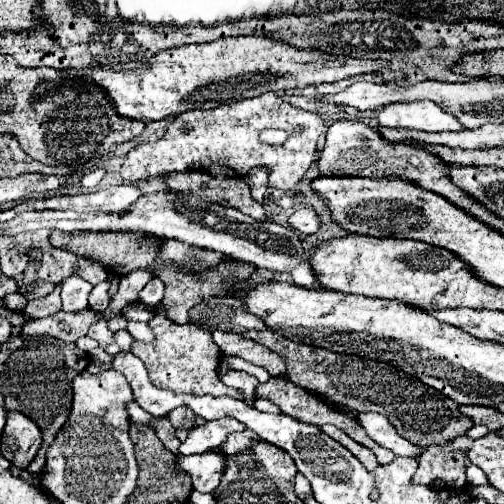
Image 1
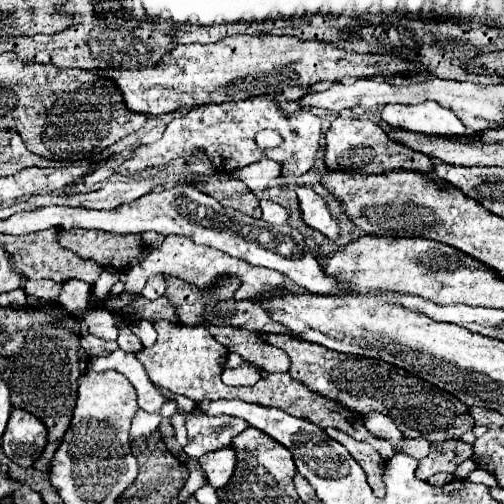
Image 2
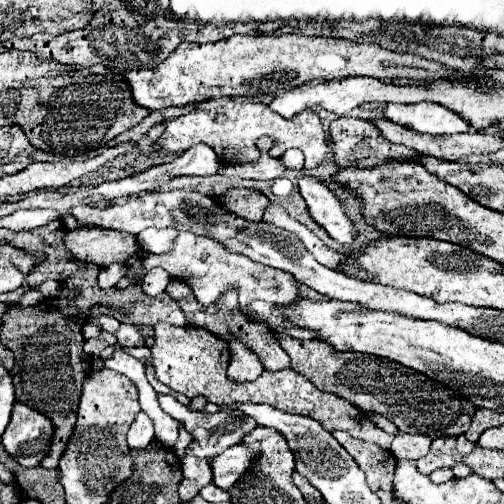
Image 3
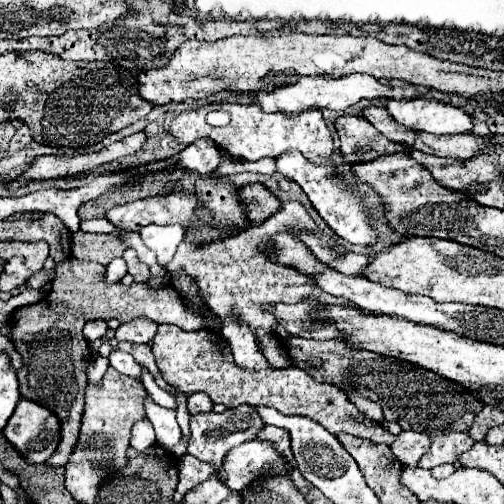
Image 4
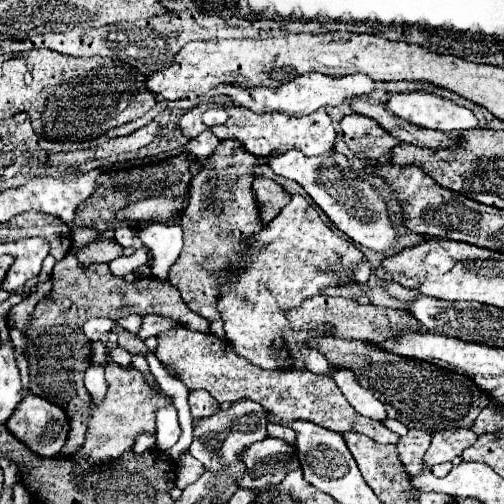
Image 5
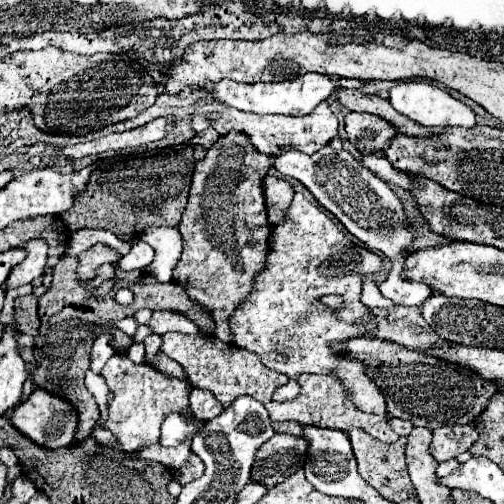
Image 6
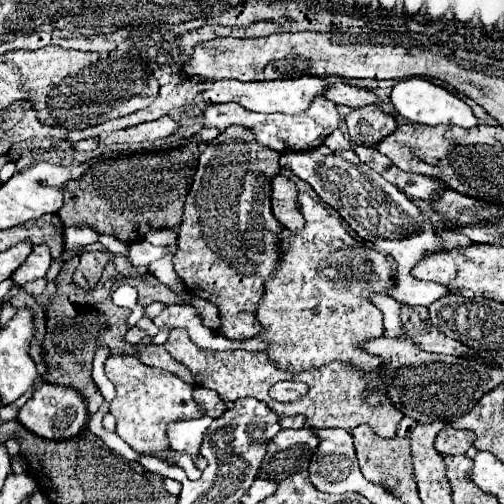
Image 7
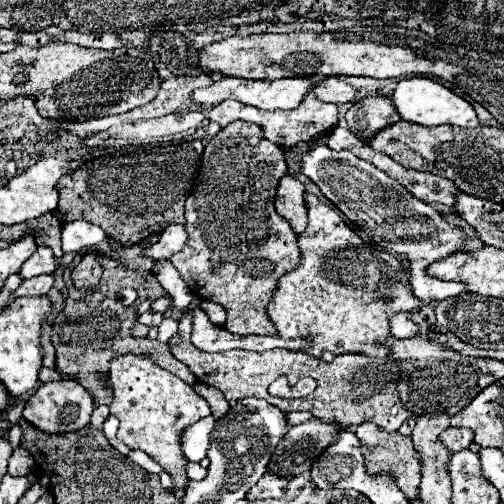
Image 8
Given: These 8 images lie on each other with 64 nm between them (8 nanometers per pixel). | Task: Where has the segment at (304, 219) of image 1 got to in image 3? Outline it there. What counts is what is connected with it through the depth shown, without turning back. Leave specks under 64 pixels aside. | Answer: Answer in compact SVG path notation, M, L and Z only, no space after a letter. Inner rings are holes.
M312 176L298 178L298 186L310 218L320 224L336 242L350 244L354 238L354 226L344 214L344 206L334 198L334 192Z

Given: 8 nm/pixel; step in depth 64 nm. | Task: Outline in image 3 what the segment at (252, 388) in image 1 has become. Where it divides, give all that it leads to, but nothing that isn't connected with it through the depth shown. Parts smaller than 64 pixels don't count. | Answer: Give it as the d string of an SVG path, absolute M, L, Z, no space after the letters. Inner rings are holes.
M232 340L232 362L228 366L226 376L232 382L252 382L262 374L262 364L256 354L252 354L242 342Z

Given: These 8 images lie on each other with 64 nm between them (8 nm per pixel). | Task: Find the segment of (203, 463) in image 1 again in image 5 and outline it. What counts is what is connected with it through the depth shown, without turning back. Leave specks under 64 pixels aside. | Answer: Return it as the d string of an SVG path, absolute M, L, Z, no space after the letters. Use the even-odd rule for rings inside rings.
M276 438L250 444L240 452L240 460L246 472L238 480L238 488L248 490L260 490L280 484L290 470L300 468L294 446L282 444L282 440Z

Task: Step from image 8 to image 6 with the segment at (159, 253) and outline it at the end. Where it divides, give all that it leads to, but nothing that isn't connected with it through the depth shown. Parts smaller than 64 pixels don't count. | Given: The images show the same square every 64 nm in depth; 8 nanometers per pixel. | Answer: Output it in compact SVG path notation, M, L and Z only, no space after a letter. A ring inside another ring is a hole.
M136 242L136 244L132 244L132 250L114 264L114 268L122 270L122 272L144 270L152 260L154 260L154 250L146 242Z

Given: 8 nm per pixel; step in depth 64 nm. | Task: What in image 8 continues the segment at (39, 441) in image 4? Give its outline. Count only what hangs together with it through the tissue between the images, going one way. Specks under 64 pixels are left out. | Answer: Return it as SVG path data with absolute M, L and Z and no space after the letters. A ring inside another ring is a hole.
M60 380L60 382L40 384L40 388L26 402L22 418L46 434L68 434L68 432L76 432L84 428L90 422L92 410L94 410L92 398L78 382Z

